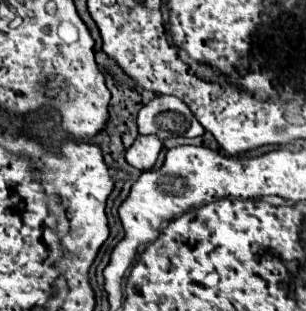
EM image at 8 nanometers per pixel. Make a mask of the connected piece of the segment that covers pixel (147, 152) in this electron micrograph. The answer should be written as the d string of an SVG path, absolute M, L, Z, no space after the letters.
M140 135L134 141L134 145L126 151L126 161L134 169L146 171L146 169L150 169L156 163L160 149L162 149L162 141L158 141L154 135L146 135L146 137Z

